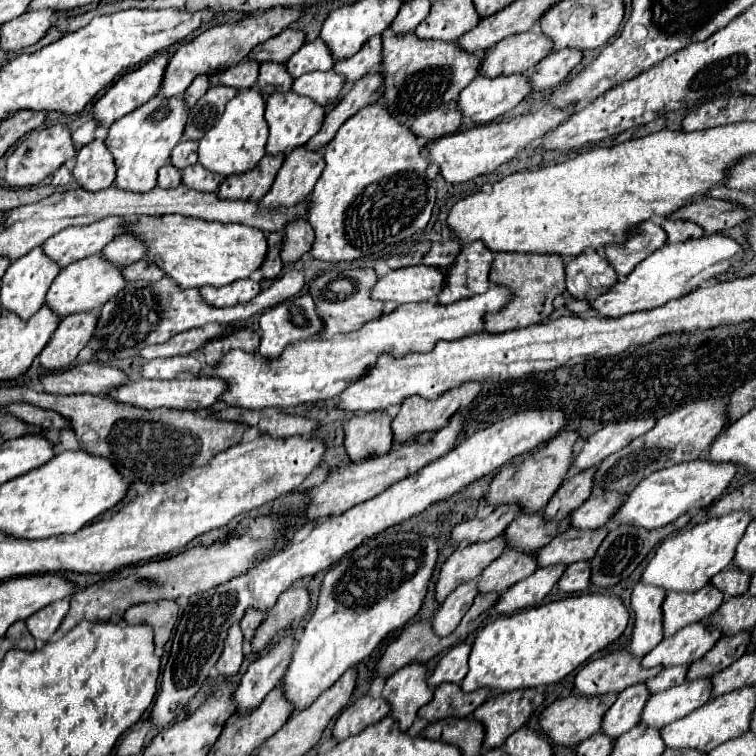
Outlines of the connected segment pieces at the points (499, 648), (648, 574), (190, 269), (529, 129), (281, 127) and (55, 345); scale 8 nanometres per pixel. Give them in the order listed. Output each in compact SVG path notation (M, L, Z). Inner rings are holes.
M611 592L571 596L501 616L479 630L469 656L469 672L461 688L473 692L487 686L511 692L559 682L587 662L589 656L615 642L625 632L627 624L629 610L623 600Z
M731 512L727 516L709 518L689 530L683 530L675 536L669 536L661 542L655 556L651 558L649 566L645 568L641 582L663 586L665 590L679 590L679 592L695 592L705 586L715 574L725 570L733 560L733 550L737 542L743 538L749 522L749 512Z
M139 216L137 224L131 224L127 232L139 234L149 252L147 258L153 260L157 266L161 266L169 278L173 278L181 288L201 288L205 284L209 286L225 286L241 278L249 278L255 270L261 268L261 262L265 260L265 232L245 226L245 224L223 224L223 222L207 222L197 218L185 218L185 216Z
M543 106L537 112L523 114L519 118L513 118L511 122L495 122L495 124L473 126L469 130L455 132L455 134L449 134L445 138L439 138L435 142L429 142L425 146L427 156L429 156L431 162L435 162L439 166L439 172L447 182L451 182L451 184L467 182L467 180L473 180L481 174L491 174L497 166L511 160L525 146L529 146L535 140L541 140L541 136L545 136L555 126L559 126L571 114L573 114L573 108L555 110L553 106Z
M293 90L289 92L273 92L267 100L265 120L269 124L269 140L267 140L267 154L289 154L297 146L309 142L321 128L325 118L325 108L317 106L311 98L305 98Z
M85 312L85 314L71 314L63 318L59 328L55 330L51 342L41 350L39 360L45 370L65 370L69 368L79 350L87 346L89 338L93 338L93 330L97 326L99 312Z

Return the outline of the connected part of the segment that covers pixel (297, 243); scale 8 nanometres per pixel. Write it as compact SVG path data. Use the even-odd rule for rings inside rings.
M297 220L285 228L285 242L283 242L283 252L281 260L291 264L297 262L305 252L311 250L313 244L313 228L309 226L307 220Z

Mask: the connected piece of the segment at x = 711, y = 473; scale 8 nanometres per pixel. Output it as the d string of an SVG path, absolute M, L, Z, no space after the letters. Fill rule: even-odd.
M707 458L681 462L677 466L657 470L651 476L647 476L639 486L625 498L625 504L617 510L615 518L611 520L611 528L619 524L639 526L639 528L661 528L673 520L677 520L685 512L697 512L709 504L713 504L723 490L731 484L731 480L737 474L737 464L719 464L711 462Z

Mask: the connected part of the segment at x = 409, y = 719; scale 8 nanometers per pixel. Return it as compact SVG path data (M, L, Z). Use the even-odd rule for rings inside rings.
M413 662L387 678L381 696L391 702L391 716L399 722L401 730L409 730L421 706L425 706L433 692L427 686L427 666Z

